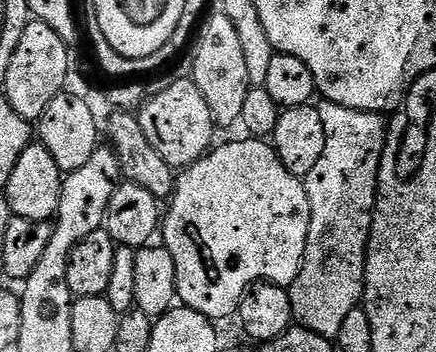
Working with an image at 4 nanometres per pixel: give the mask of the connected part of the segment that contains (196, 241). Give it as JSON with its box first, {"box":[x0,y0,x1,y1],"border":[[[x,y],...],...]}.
{"box":[161,139,311,319],"border":[[[263,139],[246,140],[216,144],[200,161],[186,166],[171,190],[171,206],[166,206],[161,217],[161,241],[173,255],[178,300],[212,319],[234,318],[241,295],[257,281],[290,287],[303,266],[309,239],[311,208],[306,184],[281,163],[274,144]]]}

